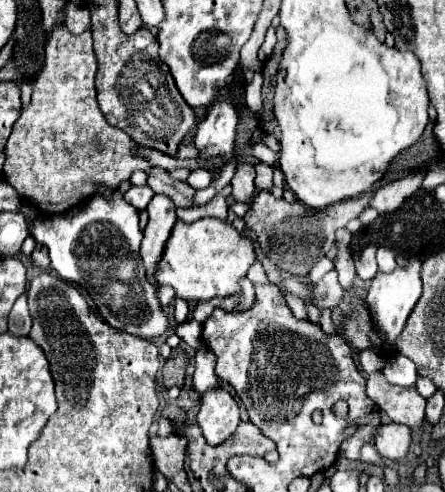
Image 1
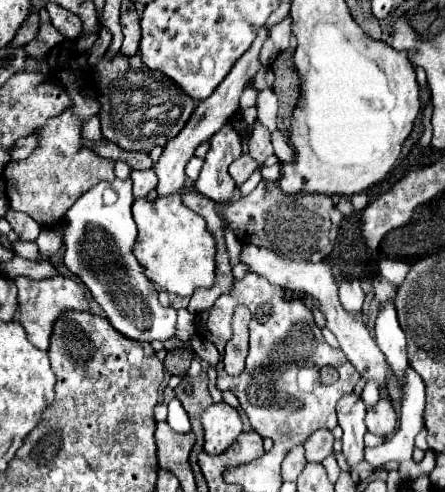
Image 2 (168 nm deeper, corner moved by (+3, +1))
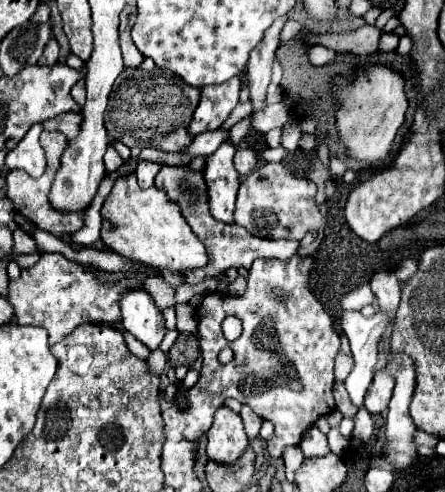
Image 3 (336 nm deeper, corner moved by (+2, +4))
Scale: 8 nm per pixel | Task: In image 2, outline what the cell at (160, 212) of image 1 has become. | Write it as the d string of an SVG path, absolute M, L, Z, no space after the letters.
M263 26L263 28L257 32L257 38L253 40L253 46L241 56L241 60L235 62L233 70L229 72L229 78L225 78L225 82L221 82L221 86L217 86L217 90L215 90L209 98L205 98L203 102L197 104L197 108L195 108L195 112L191 114L191 118L189 118L189 122L185 124L185 128L183 128L173 140L167 142L161 160L159 160L159 162L155 164L155 168L153 168L155 174L157 174L157 178L159 178L157 188L155 188L155 192L157 192L159 198L167 198L167 196L173 196L173 194L181 194L181 190L183 190L183 186L185 186L185 180L187 180L187 176L185 176L185 164L193 158L195 148L197 148L201 142L209 140L217 130L221 130L221 126L229 120L229 116L239 108L241 90L243 90L247 84L251 84L253 76L263 68L263 64L261 64L261 60L259 60L259 52L261 52L261 46L263 46L265 40L267 40L267 26Z

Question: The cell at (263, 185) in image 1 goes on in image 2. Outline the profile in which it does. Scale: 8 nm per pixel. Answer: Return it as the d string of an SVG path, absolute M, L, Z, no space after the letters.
M255 122L253 126L253 136L249 140L249 156L253 160L257 160L259 166L263 166L263 162L273 154L273 146L271 146L271 134L265 126L261 126L259 122Z

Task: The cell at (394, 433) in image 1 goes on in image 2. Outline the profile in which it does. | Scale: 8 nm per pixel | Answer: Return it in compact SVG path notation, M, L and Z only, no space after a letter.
M381 398L377 402L375 408L367 410L367 416L365 416L365 424L367 424L367 430L379 438L389 438L393 436L393 432L397 430L397 412L391 404L389 398Z

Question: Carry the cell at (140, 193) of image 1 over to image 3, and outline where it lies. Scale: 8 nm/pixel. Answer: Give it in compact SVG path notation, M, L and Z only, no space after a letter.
M138 161L136 167L136 177L138 177L138 185L140 187L152 187L154 185L154 177L160 171L158 163L152 161Z

